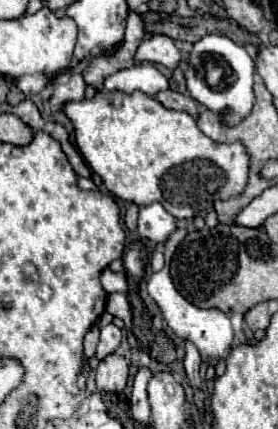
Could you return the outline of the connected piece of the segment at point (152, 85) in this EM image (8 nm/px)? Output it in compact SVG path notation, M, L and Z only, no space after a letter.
M142 62L142 66L120 70L112 76L108 76L104 80L104 88L112 90L112 92L120 90L126 94L140 90L148 96L156 96L158 92L168 88L168 78L162 72L158 72L150 62Z

